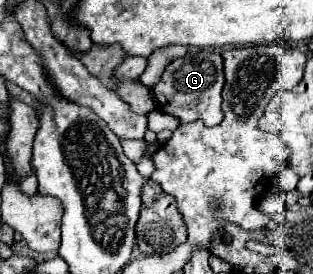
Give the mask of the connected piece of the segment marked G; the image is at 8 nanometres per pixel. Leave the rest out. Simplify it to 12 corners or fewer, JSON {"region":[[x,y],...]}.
{"region":[[198,49],[152,87],[180,123],[222,121],[222,57]]}

